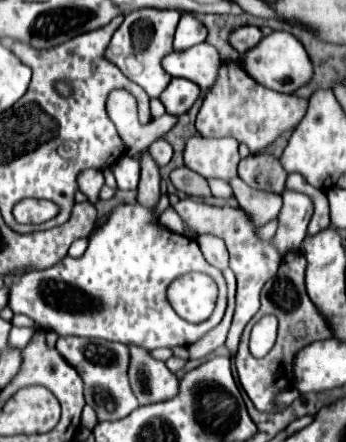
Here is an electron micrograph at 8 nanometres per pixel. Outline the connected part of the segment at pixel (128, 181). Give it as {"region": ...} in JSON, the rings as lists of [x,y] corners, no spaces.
{"region":[[[121,156],[112,166],[119,190],[135,190],[139,182],[139,160],[131,156]]]}

